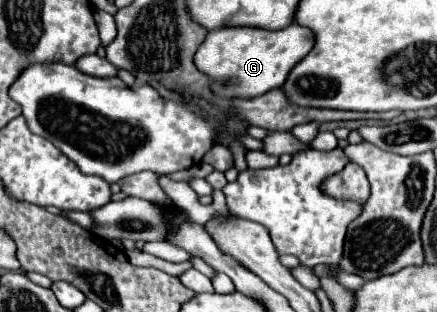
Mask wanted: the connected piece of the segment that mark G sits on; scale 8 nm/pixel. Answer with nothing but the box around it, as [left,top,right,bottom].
[195,24,313,98]

